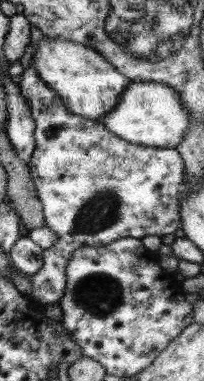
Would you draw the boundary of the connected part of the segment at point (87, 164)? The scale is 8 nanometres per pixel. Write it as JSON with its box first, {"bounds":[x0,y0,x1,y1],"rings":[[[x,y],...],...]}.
{"bounds":[18,64,185,304],"rings":[[[31,64],[28,68],[23,69],[18,79],[18,89],[22,91],[22,97],[26,97],[29,108],[31,109],[32,117],[34,118],[35,130],[34,137],[36,142],[36,149],[32,157],[30,157],[30,163],[28,163],[29,172],[31,178],[35,183],[37,189],[37,196],[41,201],[43,207],[44,225],[48,226],[52,231],[55,231],[59,238],[52,247],[43,250],[42,267],[40,271],[37,271],[34,275],[30,276],[32,284],[32,298],[39,304],[57,304],[64,296],[66,290],[66,268],[68,260],[71,258],[72,253],[80,247],[90,246],[98,247],[100,245],[107,245],[118,241],[122,238],[136,238],[142,239],[146,235],[170,235],[181,228],[181,201],[179,195],[181,195],[181,188],[183,187],[183,181],[185,180],[184,163],[182,157],[178,154],[178,151],[168,148],[160,147],[145,147],[138,146],[135,143],[128,143],[125,139],[122,139],[119,135],[112,133],[106,126],[97,121],[76,115],[74,112],[68,111],[68,108],[63,104],[62,98],[60,98],[54,89],[50,89],[38,75],[36,75],[36,69]]]}

